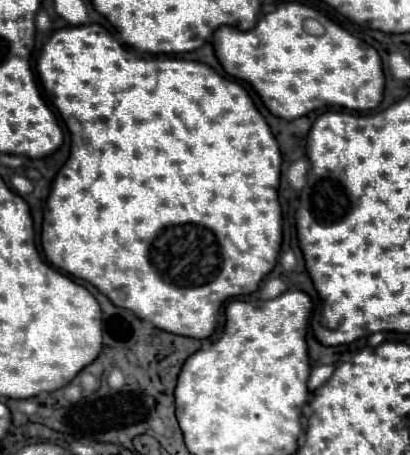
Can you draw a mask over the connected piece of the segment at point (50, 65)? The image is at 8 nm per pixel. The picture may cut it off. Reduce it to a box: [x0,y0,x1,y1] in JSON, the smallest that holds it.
[37,24,281,338]

